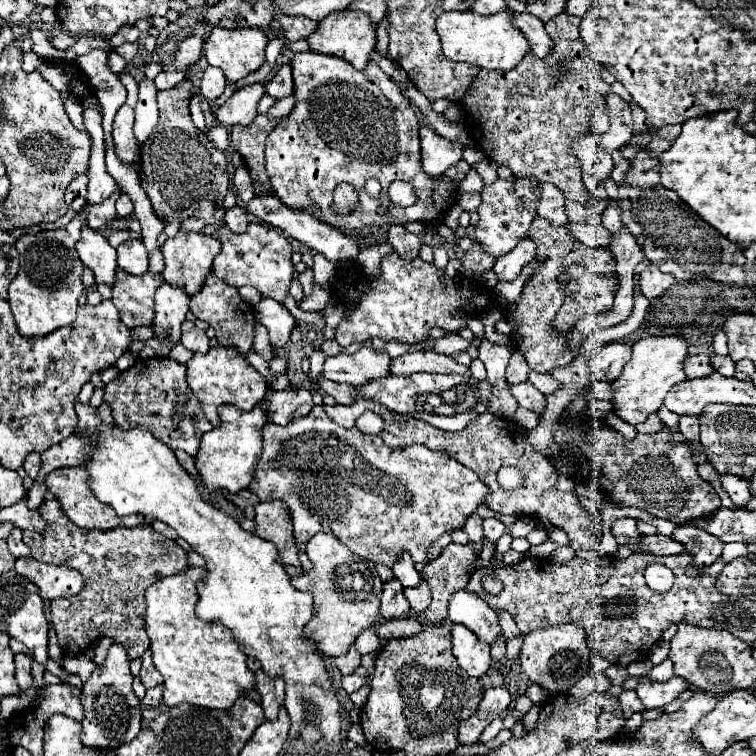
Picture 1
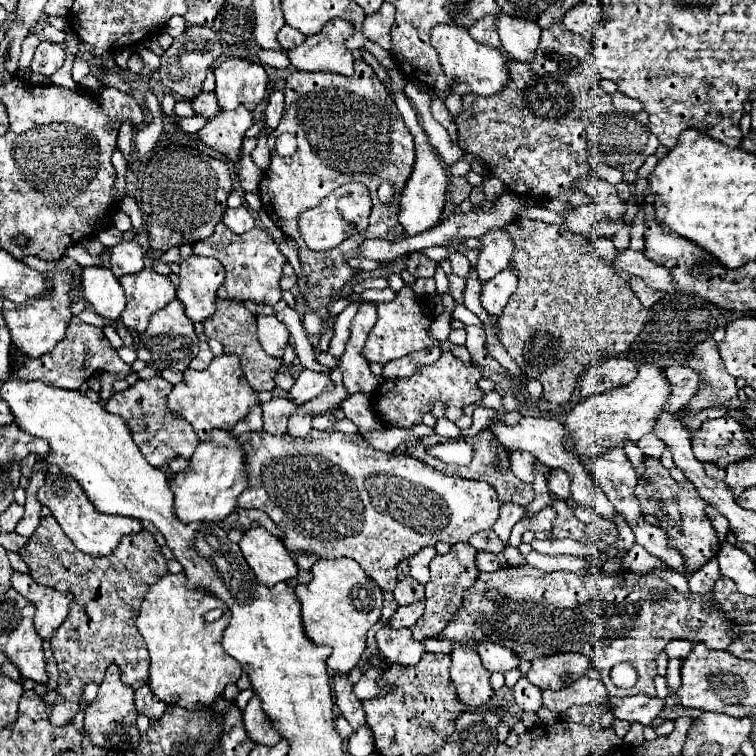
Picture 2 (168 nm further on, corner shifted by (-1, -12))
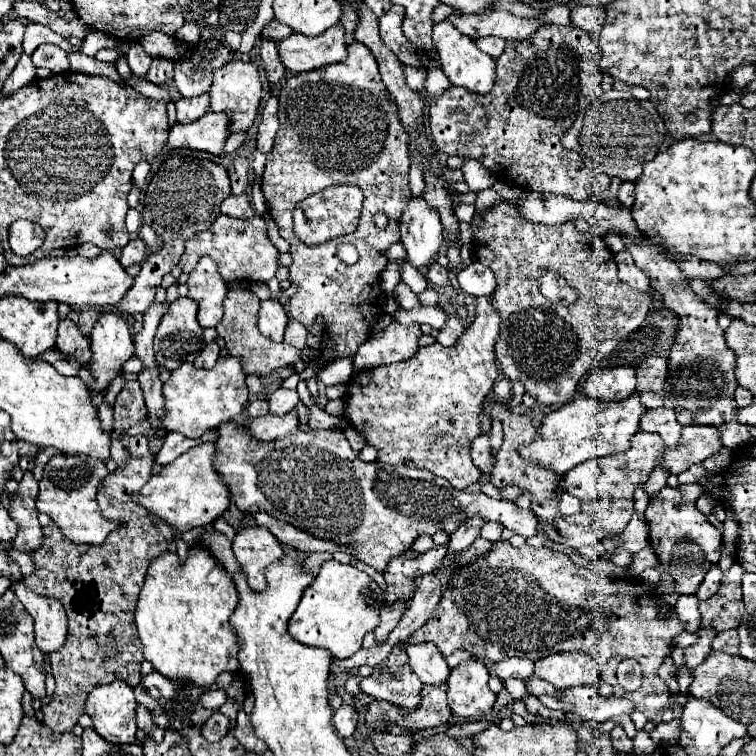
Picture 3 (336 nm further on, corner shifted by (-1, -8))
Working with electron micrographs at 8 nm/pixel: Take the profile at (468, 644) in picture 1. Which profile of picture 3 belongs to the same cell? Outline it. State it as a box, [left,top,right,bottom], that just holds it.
[447,658,495,720]

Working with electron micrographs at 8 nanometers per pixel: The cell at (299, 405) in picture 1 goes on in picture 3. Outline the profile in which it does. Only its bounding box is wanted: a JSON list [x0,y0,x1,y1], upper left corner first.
[247,398,267,416]

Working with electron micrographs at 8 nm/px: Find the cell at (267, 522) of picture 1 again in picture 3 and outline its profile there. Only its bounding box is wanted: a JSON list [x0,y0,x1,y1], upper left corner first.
[233,526,283,592]

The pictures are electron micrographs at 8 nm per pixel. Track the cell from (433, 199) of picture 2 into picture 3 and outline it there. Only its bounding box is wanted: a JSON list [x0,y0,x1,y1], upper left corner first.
[399,196,443,270]

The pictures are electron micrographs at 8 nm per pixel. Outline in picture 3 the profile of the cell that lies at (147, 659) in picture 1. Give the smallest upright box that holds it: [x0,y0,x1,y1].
[137,706,163,742]

